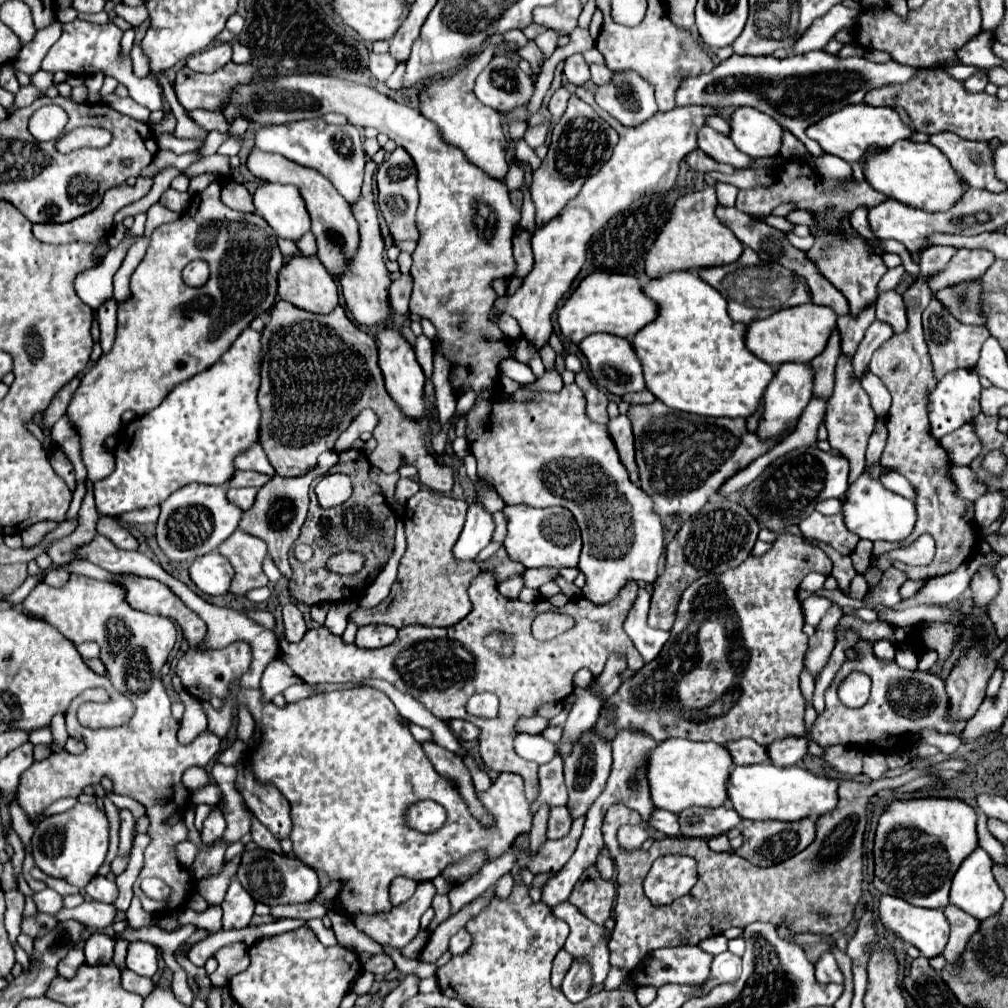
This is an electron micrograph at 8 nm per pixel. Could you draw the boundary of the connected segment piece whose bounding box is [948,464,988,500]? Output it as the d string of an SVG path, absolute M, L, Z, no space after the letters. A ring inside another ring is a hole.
M950 464L948 466L948 474L950 474L950 478L952 478L952 482L954 482L956 490L958 490L958 494L962 494L962 498L978 500L988 490L988 486L984 482L978 482L976 474L968 466L966 468L958 468L958 466ZM978 484L982 484L984 490Z

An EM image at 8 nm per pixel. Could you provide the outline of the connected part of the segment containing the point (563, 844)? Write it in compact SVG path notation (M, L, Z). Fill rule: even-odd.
M584 816L582 818L576 818L574 824L572 824L570 834L566 838L562 838L562 840L546 840L538 848L536 854L532 854L528 850L518 852L516 864L528 866L534 874L560 870L568 862L570 856L574 854L574 850L576 850L576 842L578 842L578 838L582 834L584 820L586 820Z

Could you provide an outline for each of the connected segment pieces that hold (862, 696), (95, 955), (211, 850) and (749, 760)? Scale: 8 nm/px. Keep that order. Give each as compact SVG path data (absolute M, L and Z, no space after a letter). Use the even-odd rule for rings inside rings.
M850 672L838 686L840 700L850 708L860 708L870 696L870 678L862 672Z
M98 932L92 934L86 940L84 954L86 954L86 964L90 966L110 964L114 956L114 938L110 938L108 934L98 934Z
M186 810L184 818L186 827L189 829L187 840L195 843L200 848L198 856L196 856L189 869L190 873L196 879L202 879L206 875L214 876L214 874L219 874L224 865L224 855L228 846L222 841L217 841L211 845L206 845L201 841L200 833L194 826L194 810Z
M742 738L742 740L736 740L736 742L728 742L726 748L730 750L730 754L734 758L734 764L740 764L740 766L770 762L766 748L760 746L754 740L750 740L750 738Z

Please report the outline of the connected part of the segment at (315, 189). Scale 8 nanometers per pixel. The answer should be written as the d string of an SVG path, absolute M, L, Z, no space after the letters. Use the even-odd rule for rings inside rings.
M252 148L246 160L246 168L250 170L250 174L254 174L264 182L294 184L300 190L300 196L306 202L306 208L310 214L311 232L316 236L318 260L326 266L326 270L330 270L330 274L338 276L358 248L358 222L352 216L348 202L338 194L338 190L320 172L314 172L312 168L306 168L306 166L298 166L296 162L282 158L282 154L270 154L258 148Z

